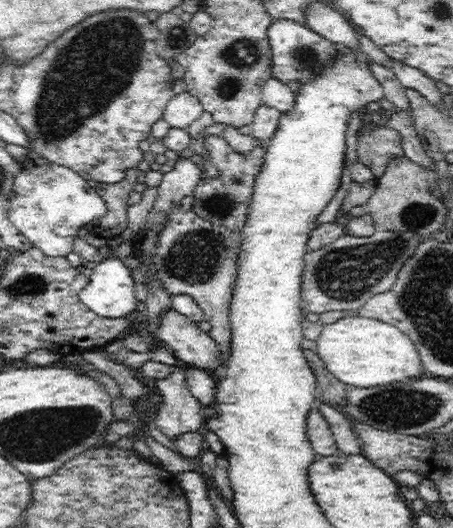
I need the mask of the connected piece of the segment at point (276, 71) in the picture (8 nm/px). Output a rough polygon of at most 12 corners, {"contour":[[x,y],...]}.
{"contour":[[288,19],[268,28],[272,75],[314,80],[341,49]]}

